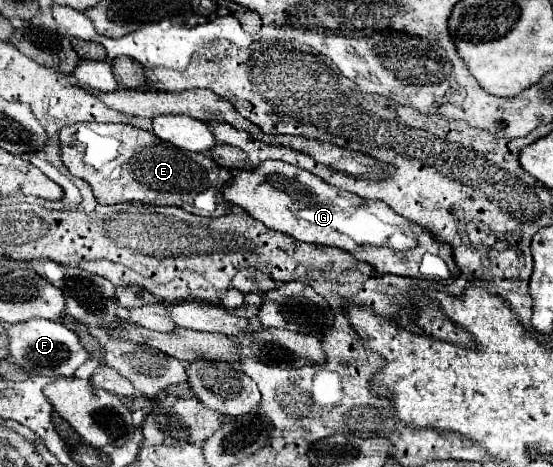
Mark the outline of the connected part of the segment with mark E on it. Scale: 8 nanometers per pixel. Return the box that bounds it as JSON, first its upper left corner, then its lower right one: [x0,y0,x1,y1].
[60,123,232,217]

